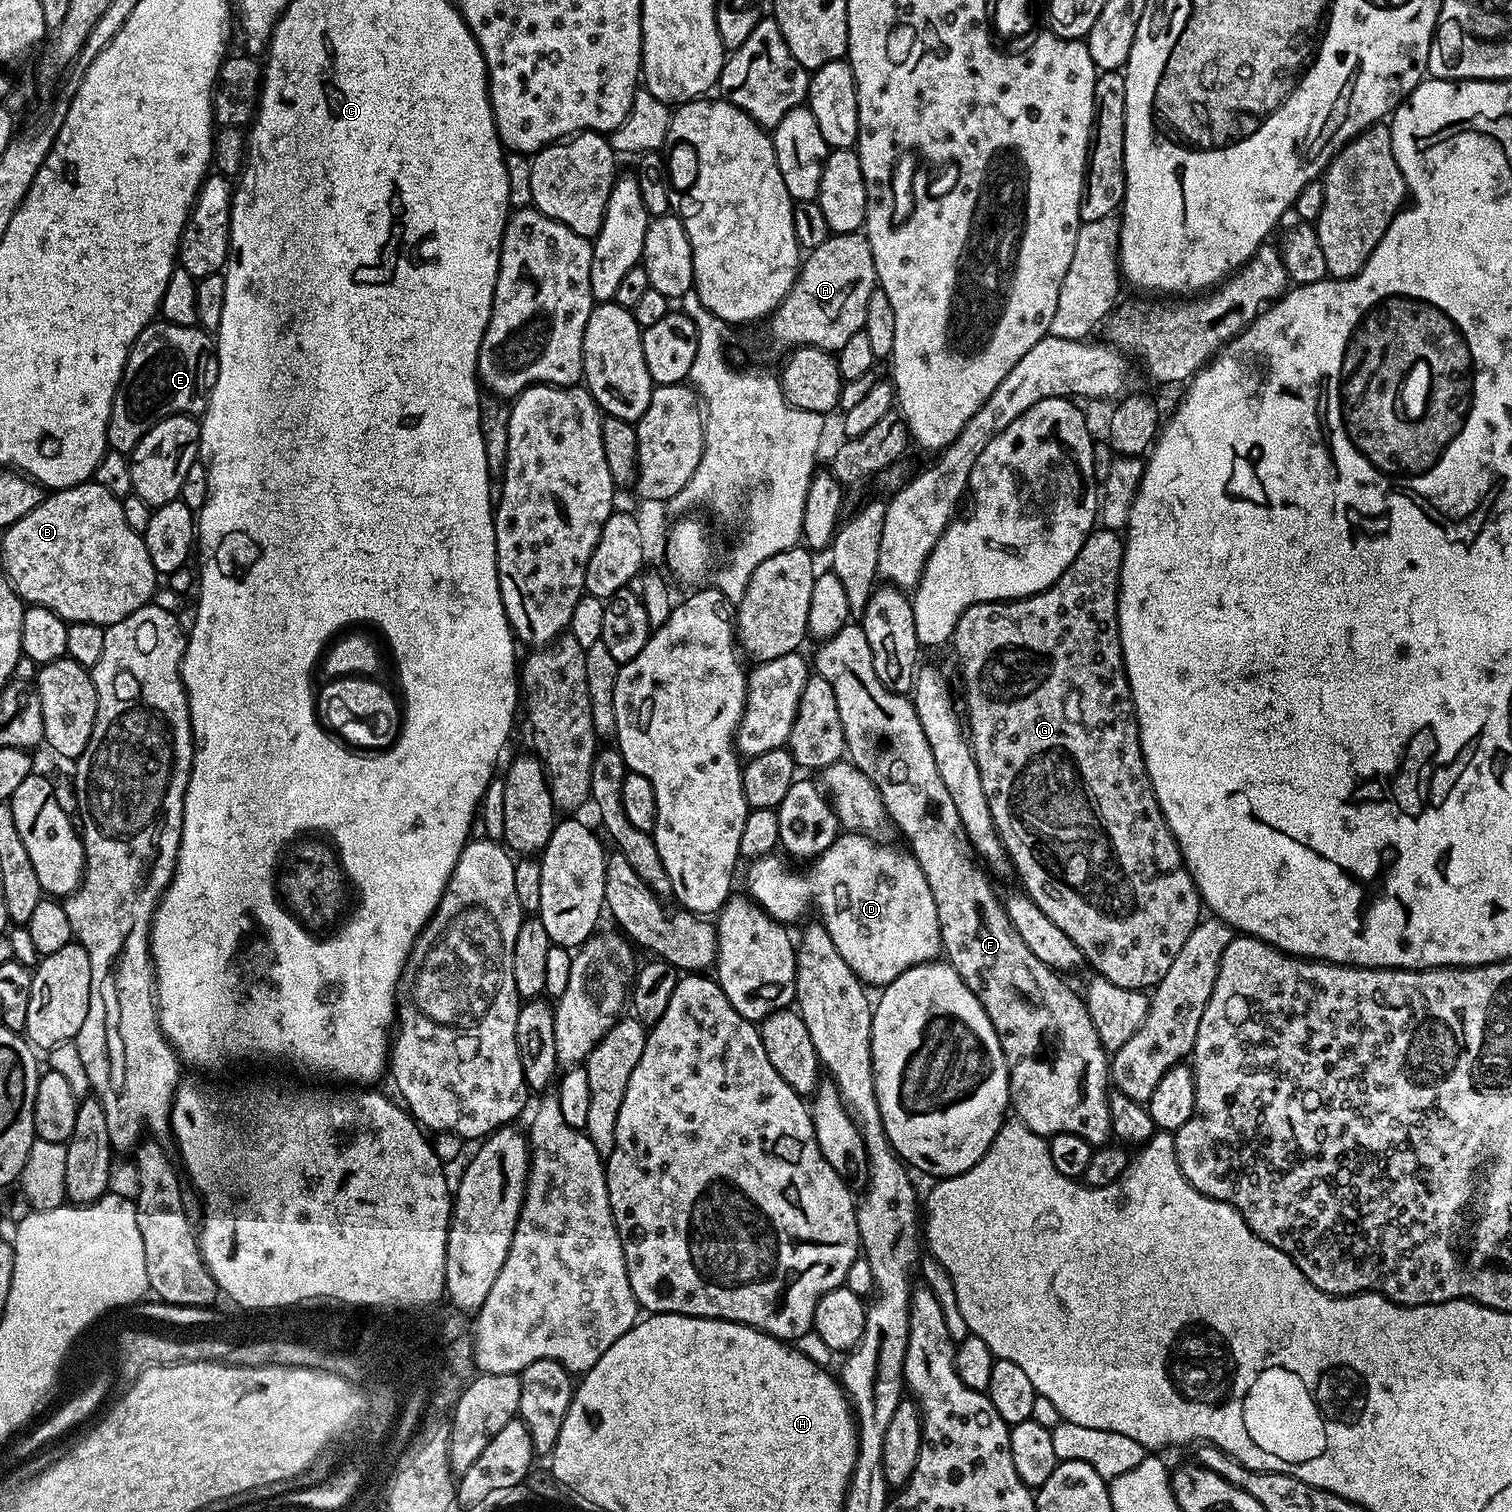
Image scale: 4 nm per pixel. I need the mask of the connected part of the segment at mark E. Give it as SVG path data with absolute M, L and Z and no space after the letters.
M160 318L142 330L139 340L132 343L120 385L116 387L114 402L108 423L108 447L114 453L130 454L136 449L137 442L143 438L151 425L163 420L165 416L202 414L208 408L208 399L218 378L218 358L213 337L199 326L187 328L170 324Z

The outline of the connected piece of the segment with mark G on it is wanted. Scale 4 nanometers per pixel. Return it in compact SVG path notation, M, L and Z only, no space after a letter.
M1097 527L1086 538L1086 542L1082 542L1082 550L1078 550L1078 558L1074 558L1074 562L1070 562L1070 566L1066 566L1063 574L1049 588L1042 590L1037 596L1027 596L1025 600L991 600L990 602L982 602L981 604L970 606L964 611L962 618L958 618L956 633L952 636L950 644L951 647L956 647L956 656L960 659L961 666L964 667L964 704L968 707L966 728L970 733L972 753L978 762L978 774L982 774L982 794L986 794L986 802L990 802L990 814L994 818L994 826L998 830L1000 841L1004 851L1008 853L1008 858L1014 872L1016 868L1016 876L1020 879L1021 884L1019 884L1019 887L1034 901L1038 906L1038 910L1042 910L1042 914L1046 914L1046 918L1050 918L1050 922L1054 922L1054 926L1060 927L1070 937L1070 942L1074 942L1074 946L1078 946L1078 950L1082 950L1087 967L1089 969L1092 967L1091 971L1095 975L1114 982L1114 986L1151 990L1163 978L1166 970L1170 970L1178 950L1182 950L1182 945L1186 943L1186 938L1190 938L1190 934L1195 930L1196 925L1200 923L1202 919L1202 901L1200 899L1200 892L1196 889L1194 878L1189 874L1188 868L1184 864L1178 842L1174 838L1174 834L1158 806L1158 798L1152 789L1150 774L1146 774L1146 762L1142 754L1138 722L1136 721L1136 707L1132 701L1130 686L1126 678L1126 666L1122 658L1122 646L1120 645L1120 635L1118 634L1118 590L1120 589L1120 571L1122 570L1123 557L1124 541L1121 533L1111 528Z

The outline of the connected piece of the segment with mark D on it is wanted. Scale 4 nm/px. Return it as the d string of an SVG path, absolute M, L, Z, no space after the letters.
M845 831L836 837L836 841L822 855L811 861L809 868L812 869L805 876L787 868L779 860L779 855L763 856L747 865L747 895L785 926L792 926L803 914L804 908L816 904L820 911L819 919L826 926L830 938L834 938L838 954L846 958L846 966L854 970L856 977L868 986L889 984L898 978L898 974L914 966L933 963L942 952L938 906L934 902L934 894L930 894L930 886L911 851L892 846L888 842L871 840L861 832Z

